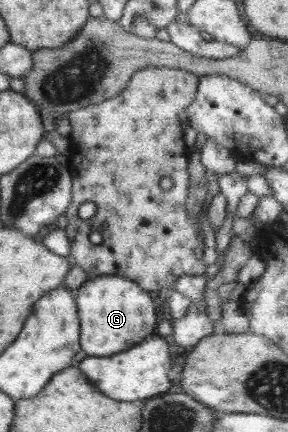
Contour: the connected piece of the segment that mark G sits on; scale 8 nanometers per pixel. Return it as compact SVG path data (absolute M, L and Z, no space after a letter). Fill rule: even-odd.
M103 275L88 279L77 292L81 348L89 356L107 356L129 350L157 330L157 314L151 294L127 277Z

